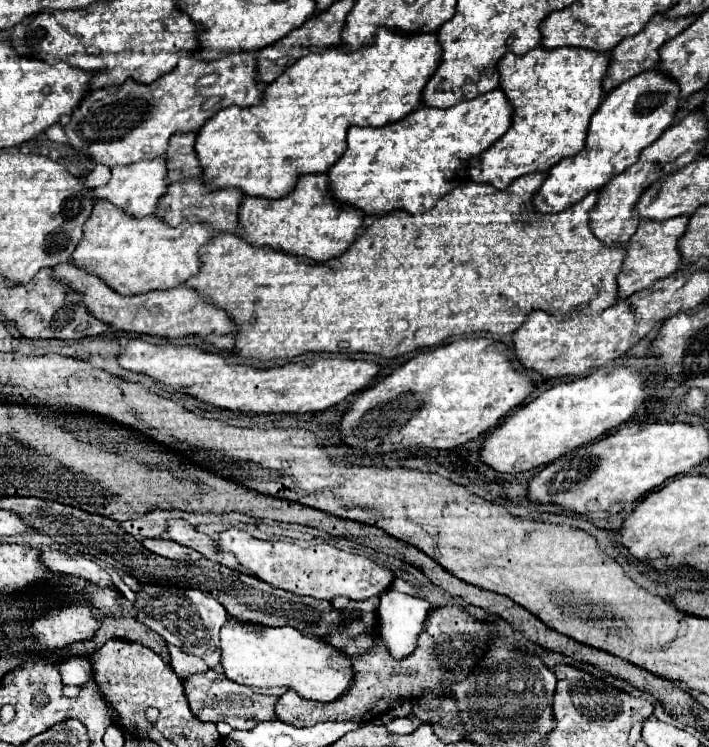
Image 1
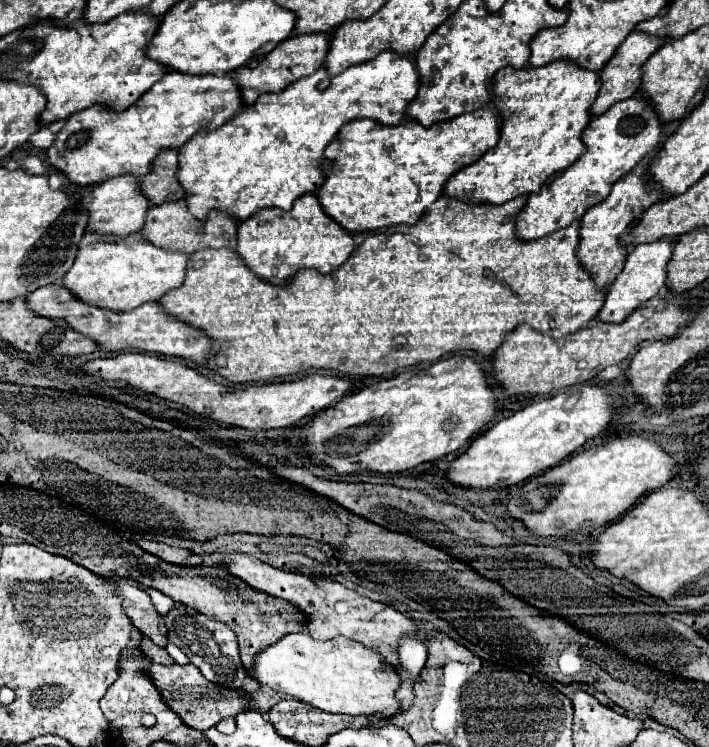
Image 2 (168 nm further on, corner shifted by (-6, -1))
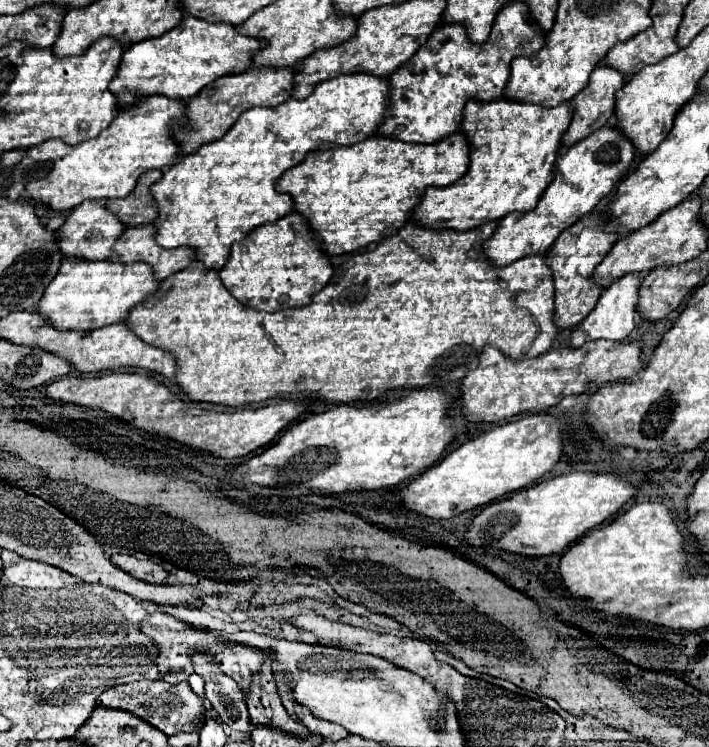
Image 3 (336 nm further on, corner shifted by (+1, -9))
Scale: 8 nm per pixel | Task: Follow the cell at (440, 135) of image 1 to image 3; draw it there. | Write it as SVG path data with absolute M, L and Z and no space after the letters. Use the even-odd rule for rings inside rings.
M457 131L437 143L405 143L385 135L373 135L361 143L353 145L329 145L309 153L301 163L285 171L279 179L279 191L285 191L293 197L295 209L305 215L307 223L319 235L325 251L329 255L341 255L367 247L369 243L381 241L389 235L395 235L411 219L417 203L421 203L423 191L427 187L445 187L461 179L469 169L469 141L463 131Z

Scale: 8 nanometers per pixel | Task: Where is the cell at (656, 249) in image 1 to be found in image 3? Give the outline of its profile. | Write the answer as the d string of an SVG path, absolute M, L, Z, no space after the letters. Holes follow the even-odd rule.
M627 273L621 279L617 279L615 283L611 283L601 299L597 301L595 309L587 315L587 319L583 319L581 325L575 327L573 335L571 335L571 345L573 347L581 347L587 341L593 339L609 339L609 341L625 341L627 335L635 329L635 319L639 317L637 311L637 303L639 303L639 287L643 283L643 275L641 273Z

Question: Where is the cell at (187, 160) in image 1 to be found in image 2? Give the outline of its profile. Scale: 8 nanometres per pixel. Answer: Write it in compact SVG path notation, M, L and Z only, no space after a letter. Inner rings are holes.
M164 149L158 159L152 163L152 171L140 179L142 195L150 201L150 205L160 205L166 201L180 201L182 187L176 181L178 171L178 151Z

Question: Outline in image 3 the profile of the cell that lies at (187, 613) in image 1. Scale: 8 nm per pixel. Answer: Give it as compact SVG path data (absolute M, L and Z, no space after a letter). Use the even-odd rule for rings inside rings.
M195 651L191 655L195 673L205 681L205 697L211 701L223 723L231 725L235 731L247 731L251 721L241 687L217 667L217 661L209 661L207 657L211 657L207 651Z

